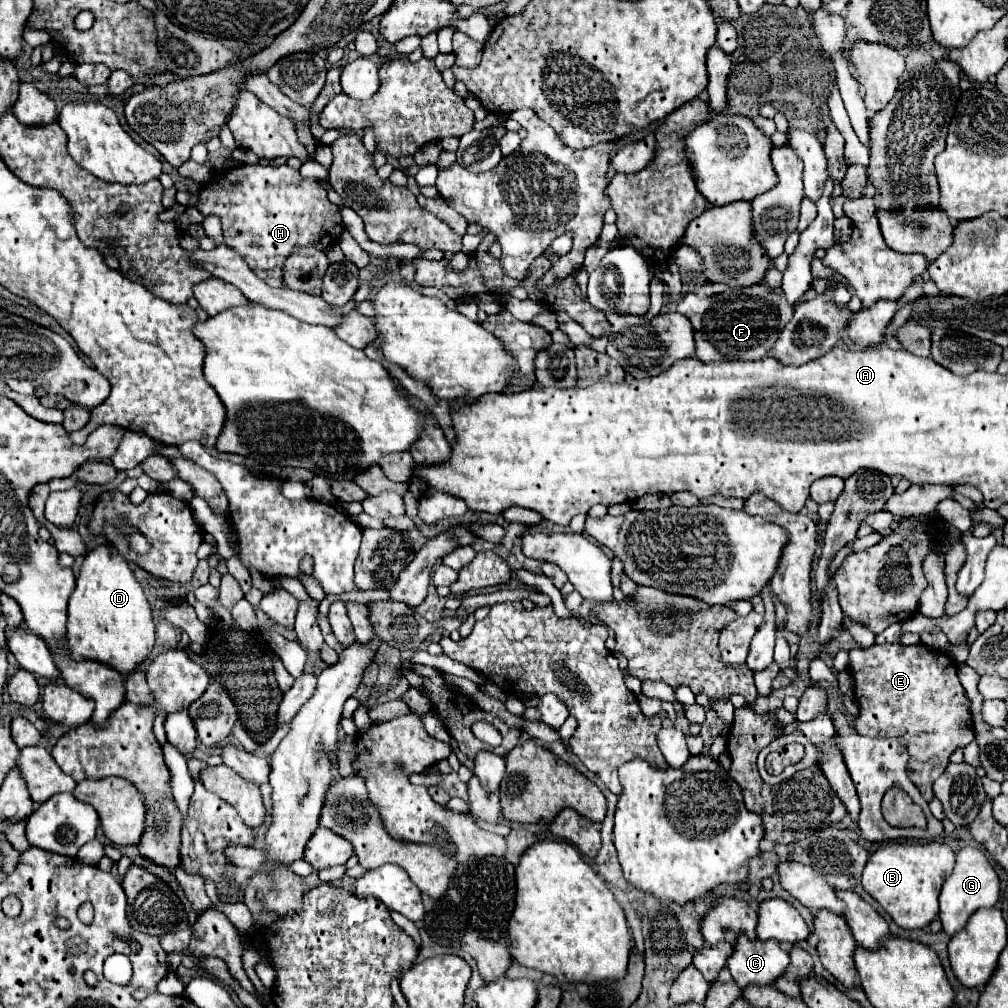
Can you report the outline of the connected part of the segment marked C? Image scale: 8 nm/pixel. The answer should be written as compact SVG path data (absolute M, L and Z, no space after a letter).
M739 935L733 945L733 955L727 959L727 967L735 983L745 989L747 985L773 985L789 965L789 953L779 941L751 941L747 935Z

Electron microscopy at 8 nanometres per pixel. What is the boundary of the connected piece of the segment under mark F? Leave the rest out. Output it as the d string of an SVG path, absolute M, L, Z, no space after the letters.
M755 285L751 289L745 289L741 293L735 293L735 299L723 299L721 295L711 295L703 297L697 293L687 293L679 303L677 303L677 313L685 315L695 333L695 357L703 363L711 361L735 361L735 359L745 359L745 361L757 361L763 359L773 343L779 337L779 331L793 319L795 307L785 299L781 289L771 289L769 285Z

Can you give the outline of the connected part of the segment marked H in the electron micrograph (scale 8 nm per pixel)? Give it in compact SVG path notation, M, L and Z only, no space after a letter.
M237 165L215 171L199 189L197 209L205 217L215 215L221 219L227 247L269 287L285 287L283 261L297 247L311 245L325 251L339 241L345 229L339 209L327 199L327 189L315 179L301 177L299 171L287 165Z

